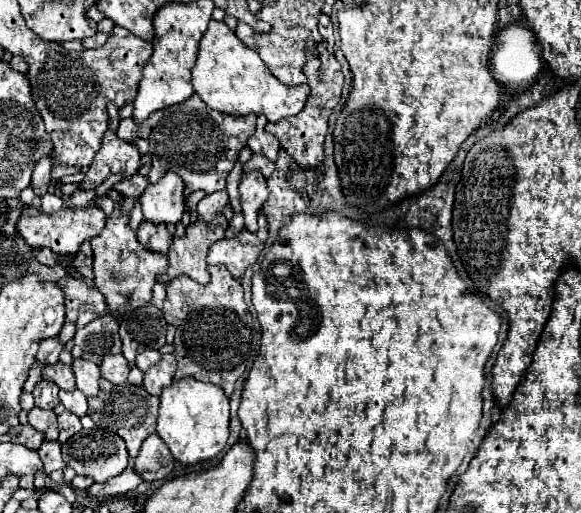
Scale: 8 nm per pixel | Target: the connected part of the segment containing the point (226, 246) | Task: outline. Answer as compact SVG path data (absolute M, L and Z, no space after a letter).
M264 214L258 216L258 226L260 228L256 234L242 230L236 238L230 238L230 240L224 238L224 240L214 242L208 252L208 264L210 266L224 264L234 276L234 280L240 280L244 272L256 264L268 240L268 224L266 224Z

